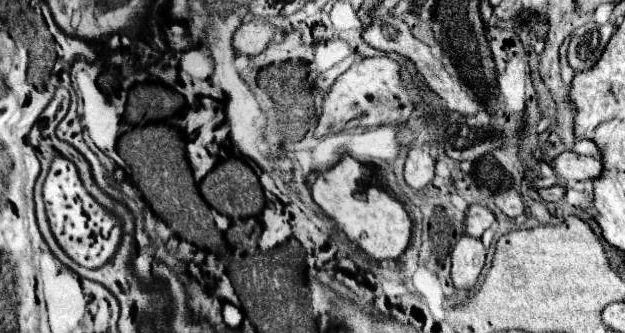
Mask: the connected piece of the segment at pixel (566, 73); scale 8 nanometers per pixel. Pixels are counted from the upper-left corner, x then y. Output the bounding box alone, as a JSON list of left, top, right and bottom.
[559,37,576,86]

